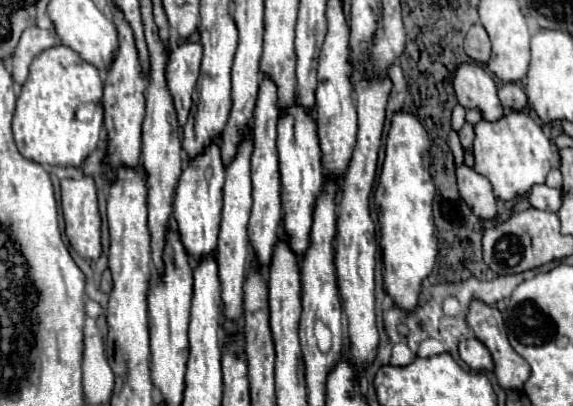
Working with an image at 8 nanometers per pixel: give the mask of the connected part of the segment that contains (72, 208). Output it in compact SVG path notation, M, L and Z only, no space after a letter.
M83 177L79 181L75 179L61 179L61 209L65 219L65 235L69 239L69 245L75 253L79 253L83 259L99 259L101 255L101 217L97 209L97 191L91 177Z

